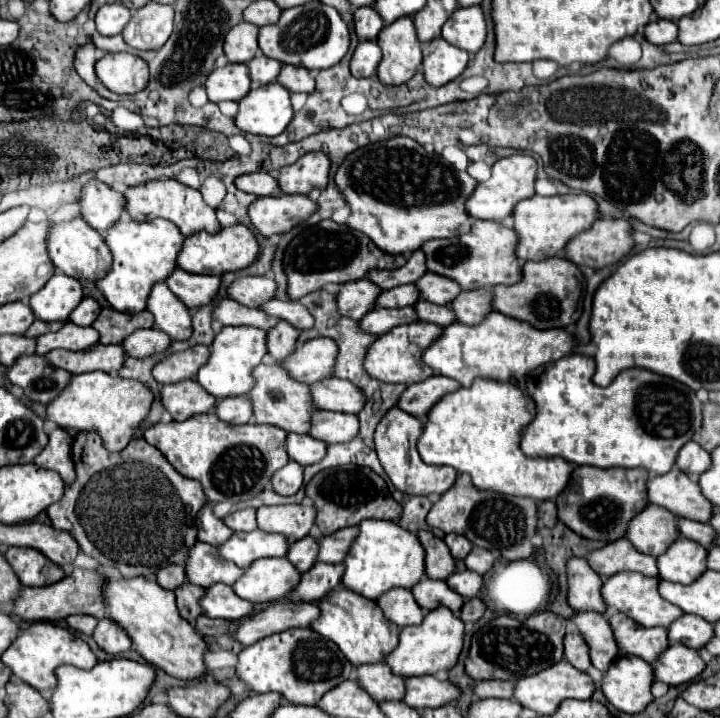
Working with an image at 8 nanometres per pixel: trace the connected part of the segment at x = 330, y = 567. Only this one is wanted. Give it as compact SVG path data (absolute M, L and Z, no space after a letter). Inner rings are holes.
M314 564L294 586L292 602L316 602L342 580L342 564Z

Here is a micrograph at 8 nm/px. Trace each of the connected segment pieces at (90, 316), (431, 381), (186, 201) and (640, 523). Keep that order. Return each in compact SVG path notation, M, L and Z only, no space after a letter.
M84 298L70 314L70 322L78 326L90 326L100 312L100 304L94 298Z
M430 376L422 382L406 386L406 390L400 394L398 408L406 410L412 416L426 416L430 410L430 404L438 400L438 396L444 396L446 392L454 392L454 388L460 388L456 380L450 380L446 376Z
M150 180L144 184L132 186L124 192L124 198L126 198L124 210L128 212L128 216L132 220L138 220L138 222L152 220L152 218L166 218L166 220L174 222L184 236L194 234L198 230L218 232L218 228L220 228L220 224L216 220L216 210L204 202L200 190L184 186L176 180Z
M648 504L642 512L638 512L624 534L638 552L648 556L660 556L670 546L670 540L676 540L676 536L676 516L654 504Z

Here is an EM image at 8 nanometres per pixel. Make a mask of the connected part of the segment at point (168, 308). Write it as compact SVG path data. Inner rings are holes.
M156 282L150 290L146 310L154 316L154 326L166 332L172 340L188 340L192 334L190 310L166 288L164 282Z

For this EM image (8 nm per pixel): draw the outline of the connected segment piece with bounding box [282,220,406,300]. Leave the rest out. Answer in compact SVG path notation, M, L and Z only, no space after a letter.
M320 220L314 226L304 228L300 234L296 234L282 258L284 272L288 278L288 296L292 300L298 300L300 296L306 296L314 290L320 290L324 284L336 282L352 282L364 278L370 270L376 268L398 268L406 262L404 256L392 256L376 248L376 244L362 236L362 232L356 232L348 226L336 224L332 220Z

